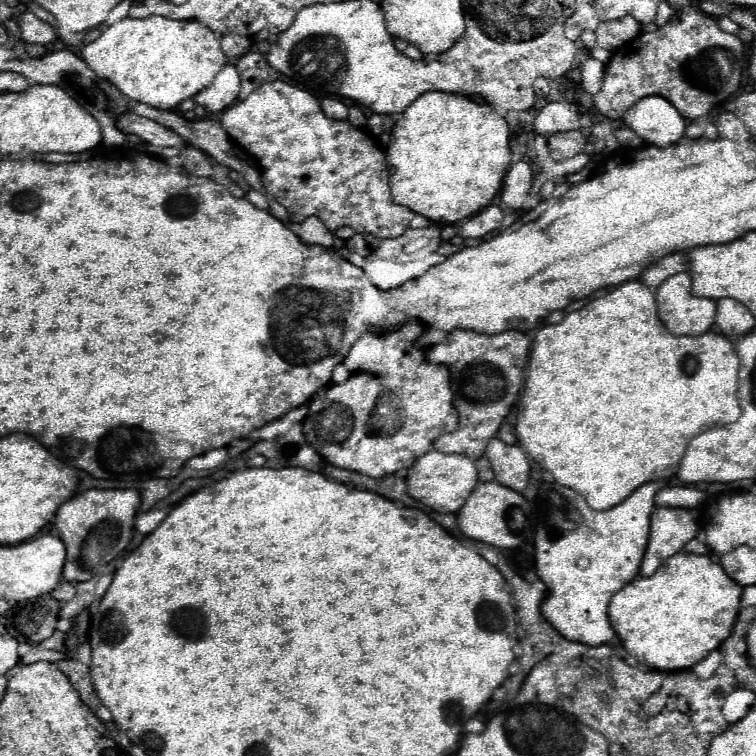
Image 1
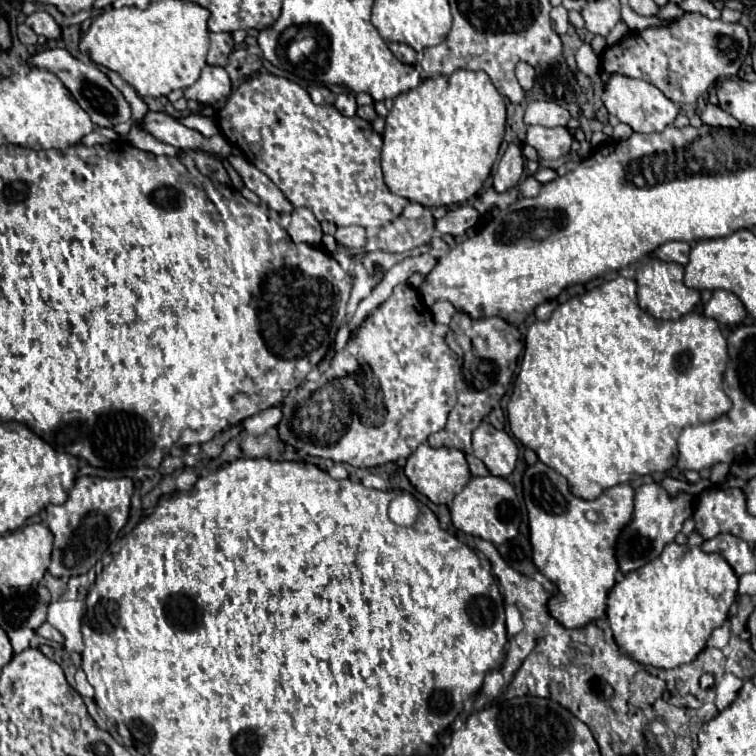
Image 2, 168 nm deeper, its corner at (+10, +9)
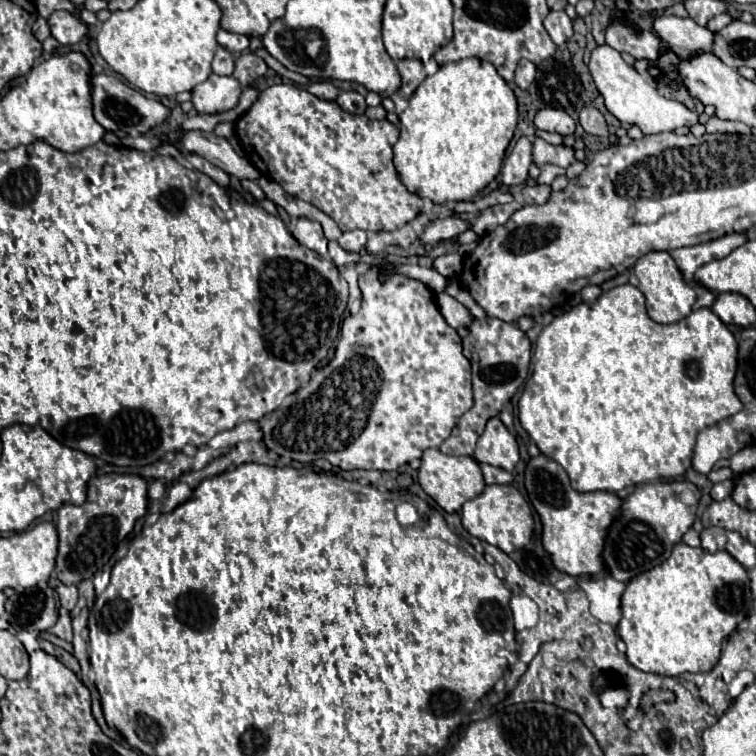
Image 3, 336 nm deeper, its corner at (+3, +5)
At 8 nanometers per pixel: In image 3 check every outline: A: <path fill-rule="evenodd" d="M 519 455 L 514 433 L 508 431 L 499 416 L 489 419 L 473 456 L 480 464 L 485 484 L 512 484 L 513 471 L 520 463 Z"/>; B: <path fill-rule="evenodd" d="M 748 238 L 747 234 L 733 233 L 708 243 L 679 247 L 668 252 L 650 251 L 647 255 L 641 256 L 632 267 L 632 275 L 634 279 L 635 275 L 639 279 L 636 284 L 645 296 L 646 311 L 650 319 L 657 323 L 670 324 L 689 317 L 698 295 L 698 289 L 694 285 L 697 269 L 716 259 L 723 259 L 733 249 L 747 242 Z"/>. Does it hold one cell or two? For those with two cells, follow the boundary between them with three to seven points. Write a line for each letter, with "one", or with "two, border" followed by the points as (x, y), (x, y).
A: two, border (479, 463), (492, 464), (512, 473)
B: two, border (668, 251), (682, 276), (693, 284)

